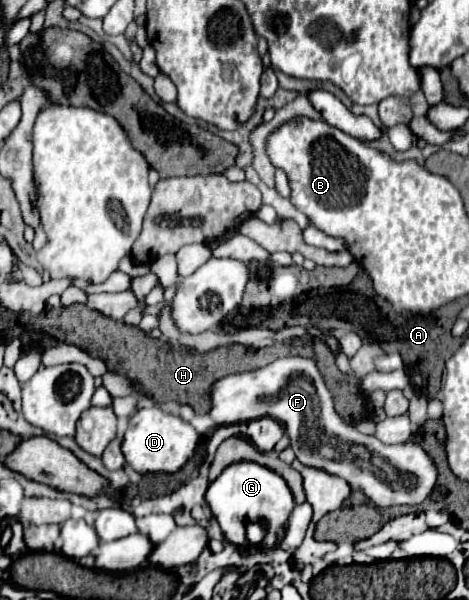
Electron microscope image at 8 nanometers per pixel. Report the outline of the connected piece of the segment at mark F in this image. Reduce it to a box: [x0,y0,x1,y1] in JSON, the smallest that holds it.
[209,357,437,507]

